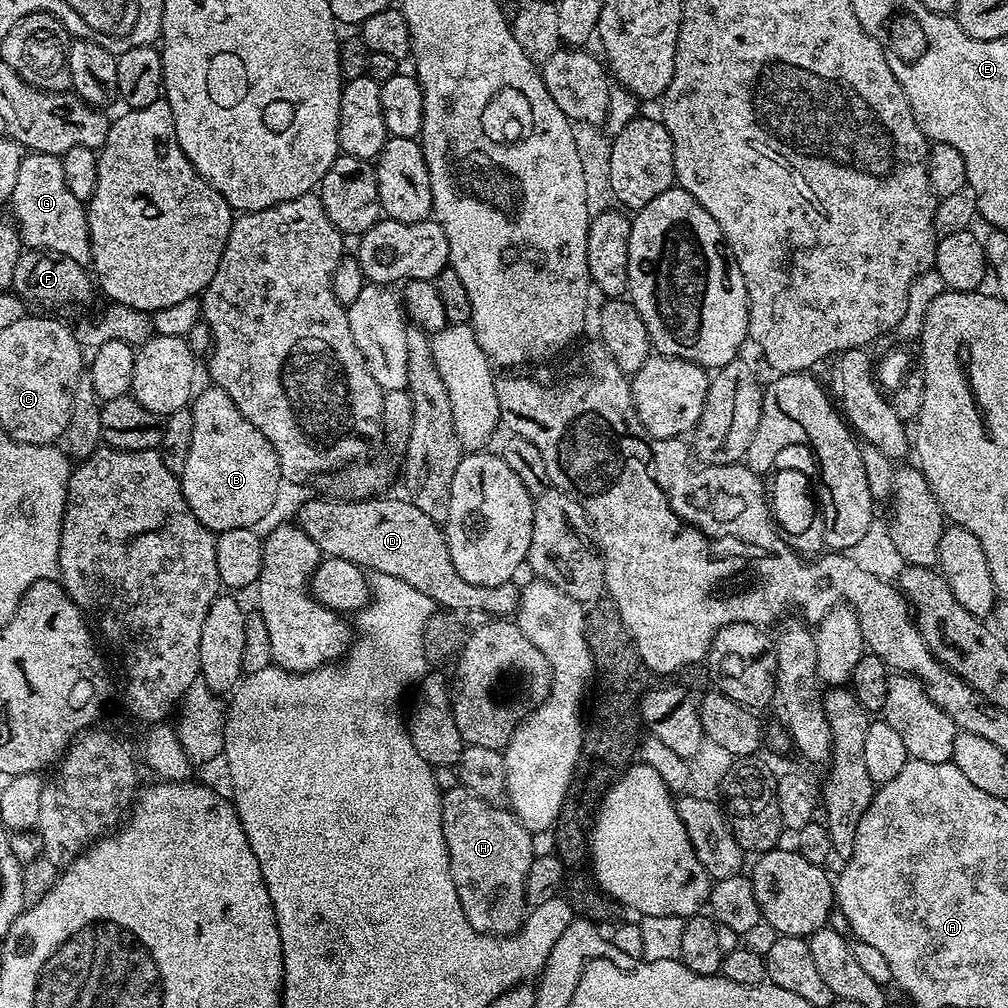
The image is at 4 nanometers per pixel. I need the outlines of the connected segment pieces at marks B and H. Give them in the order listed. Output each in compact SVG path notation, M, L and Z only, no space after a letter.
M215 386L207 387L201 387L190 404L194 418L194 438L190 442L190 458L186 458L184 471L179 473L182 494L194 518L198 518L198 522L202 522L202 526L209 528L213 534L239 528L256 528L259 520L271 514L276 504L276 491L282 485L278 454L274 446L270 446L266 434L262 434L262 430L258 430L258 426L254 426L254 422L250 422L250 418L246 418L238 406L234 406L230 394Z
M463 786L447 789L440 798L442 814L442 838L450 858L450 874L458 890L458 902L474 926L474 930L485 932L487 936L511 936L518 931L526 919L526 881L530 874L534 851L532 852L533 833L507 807L478 798Z

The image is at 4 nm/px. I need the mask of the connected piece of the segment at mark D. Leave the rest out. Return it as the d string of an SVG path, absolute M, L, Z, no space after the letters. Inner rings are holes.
M332 498L308 500L296 512L294 523L297 528L318 546L324 556L346 558L373 573L381 572L394 578L402 578L406 586L422 590L444 610L455 610L460 614L470 614L482 610L490 618L512 618L520 607L521 589L509 582L496 586L472 585L462 579L451 561L445 529L432 521L412 504L411 499L350 500L337 502Z

